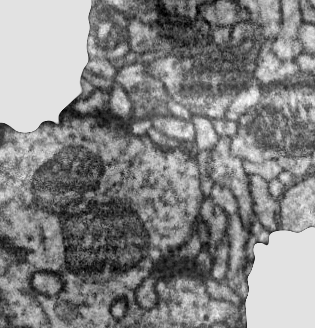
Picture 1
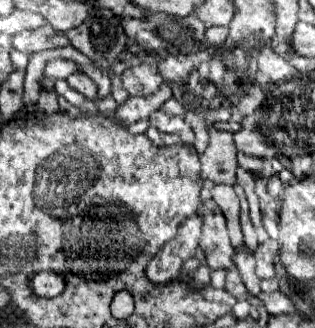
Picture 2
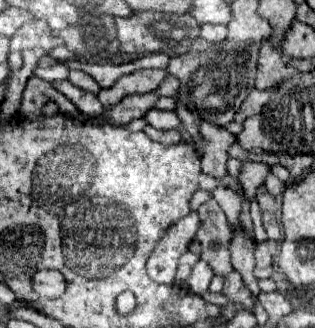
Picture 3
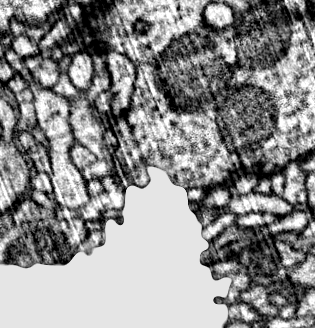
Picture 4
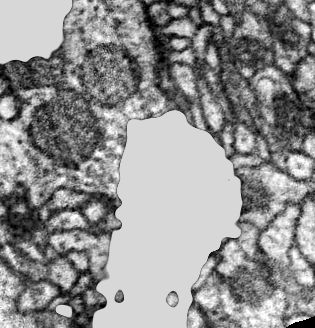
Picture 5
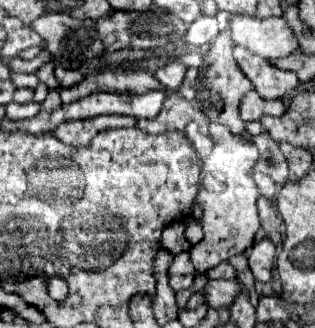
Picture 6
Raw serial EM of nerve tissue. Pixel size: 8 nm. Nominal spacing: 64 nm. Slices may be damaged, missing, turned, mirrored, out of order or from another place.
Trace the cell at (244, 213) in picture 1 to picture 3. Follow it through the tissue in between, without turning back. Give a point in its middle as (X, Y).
(214, 160)

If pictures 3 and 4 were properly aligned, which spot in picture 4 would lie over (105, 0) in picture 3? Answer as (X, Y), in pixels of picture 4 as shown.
(261, 301)

